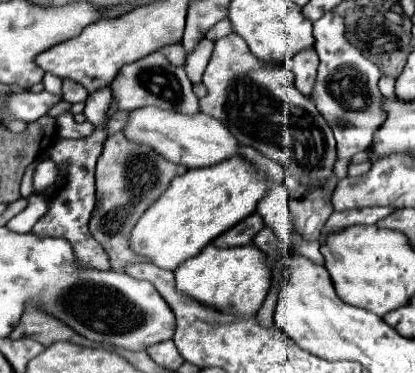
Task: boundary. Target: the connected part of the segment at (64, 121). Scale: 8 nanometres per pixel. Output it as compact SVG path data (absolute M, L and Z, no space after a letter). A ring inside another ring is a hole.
M70 112L64 113L62 118L56 118L58 135L61 138L80 139L84 135L90 135L94 125L90 121L84 123L76 123L73 114Z

